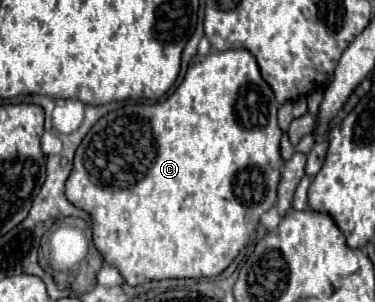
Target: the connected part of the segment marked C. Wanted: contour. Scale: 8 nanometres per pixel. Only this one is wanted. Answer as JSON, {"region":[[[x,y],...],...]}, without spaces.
{"region":[[[211,50],[207,56],[201,56],[201,54],[193,56],[193,60],[189,62],[185,80],[167,100],[153,102],[153,104],[131,102],[117,110],[111,110],[101,120],[97,120],[97,124],[87,132],[87,136],[83,138],[83,142],[79,144],[79,148],[75,152],[75,166],[65,184],[65,194],[71,204],[75,204],[77,208],[83,208],[91,214],[93,240],[95,240],[97,250],[101,252],[101,256],[107,264],[113,264],[115,268],[119,268],[119,272],[127,284],[137,286],[147,280],[217,276],[245,248],[245,244],[251,238],[251,232],[259,224],[261,214],[265,214],[277,202],[277,186],[279,186],[281,166],[283,166],[283,158],[279,152],[283,132],[277,124],[277,108],[279,108],[279,102],[275,100],[271,86],[263,80],[257,60],[249,50],[225,50],[225,52]]]}

